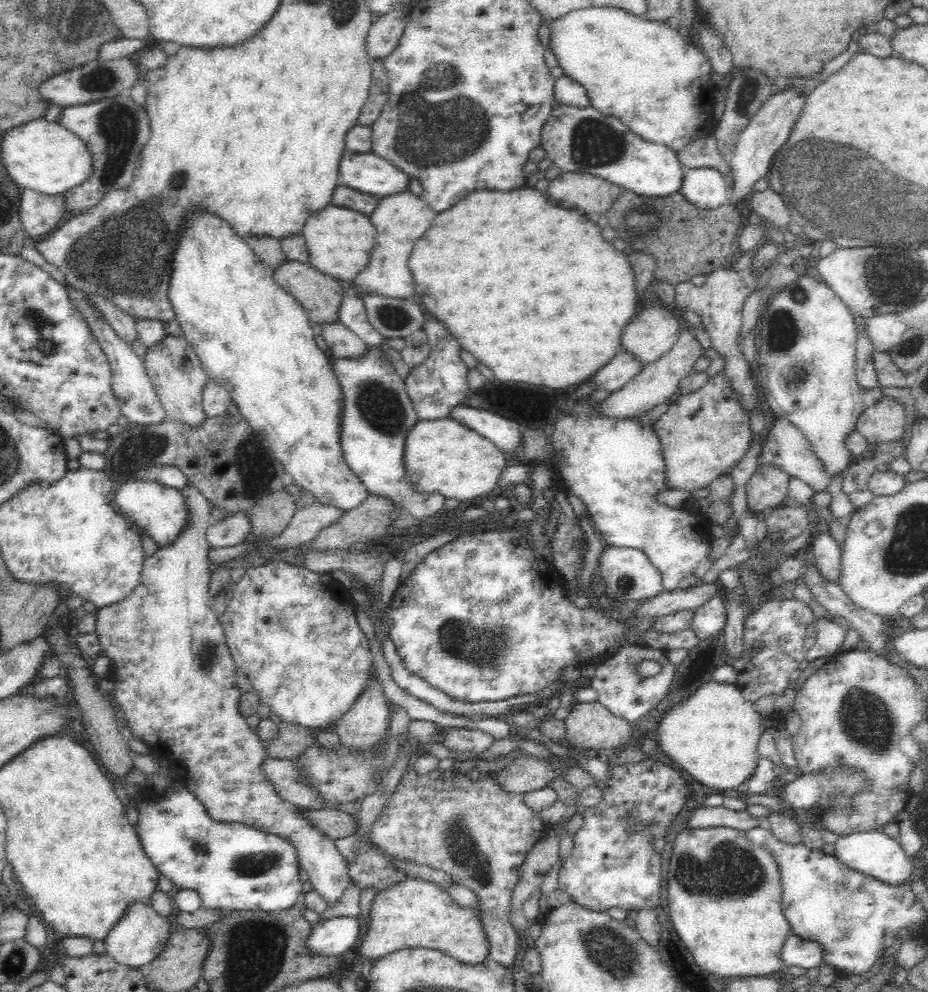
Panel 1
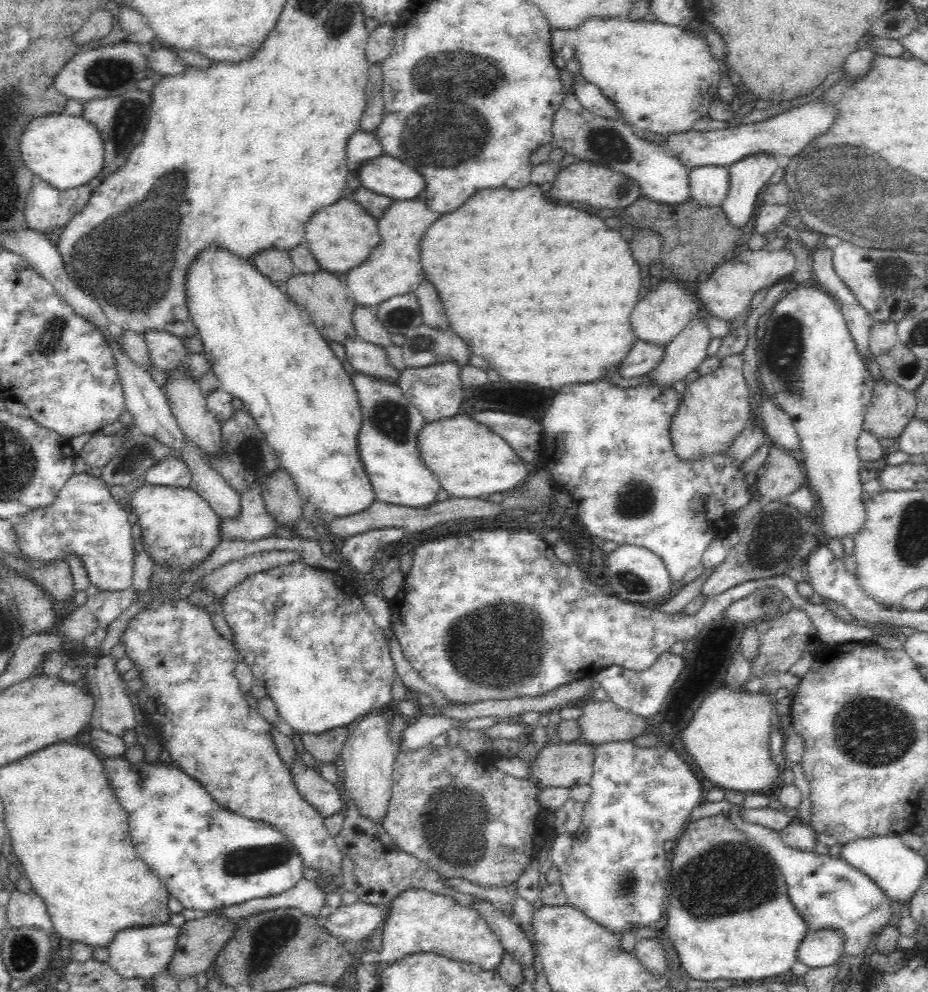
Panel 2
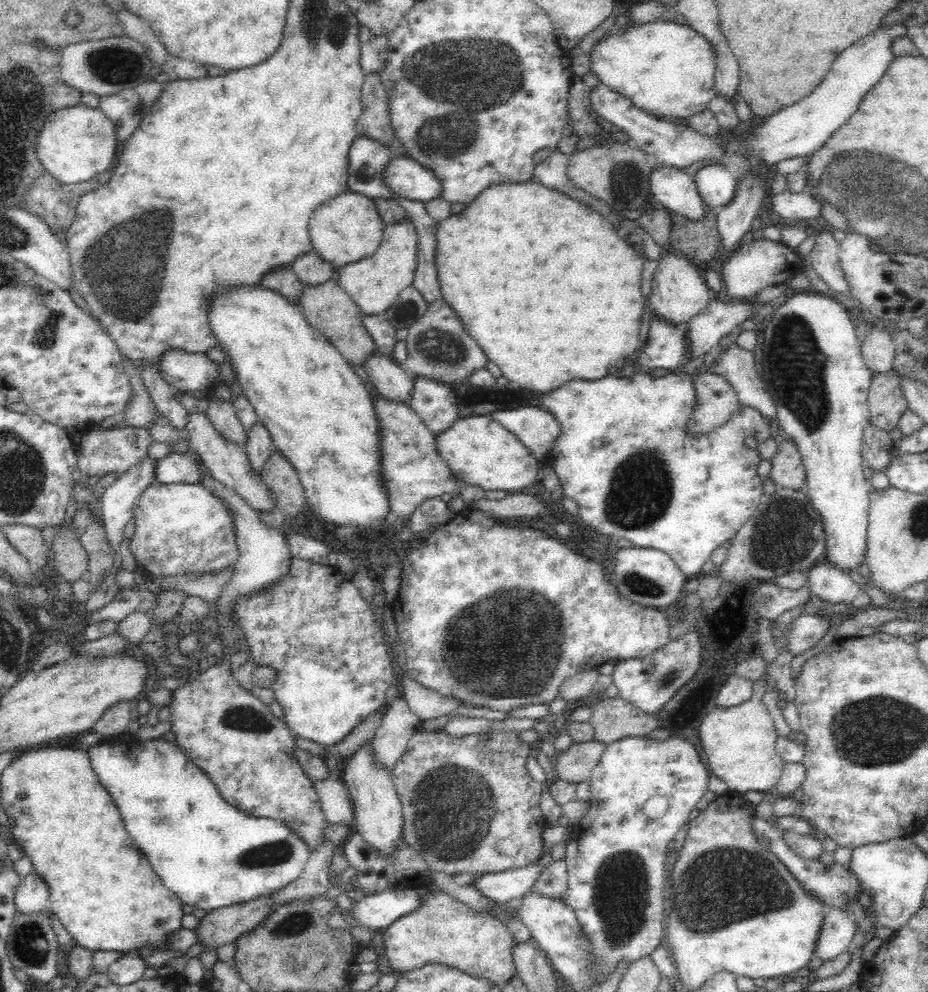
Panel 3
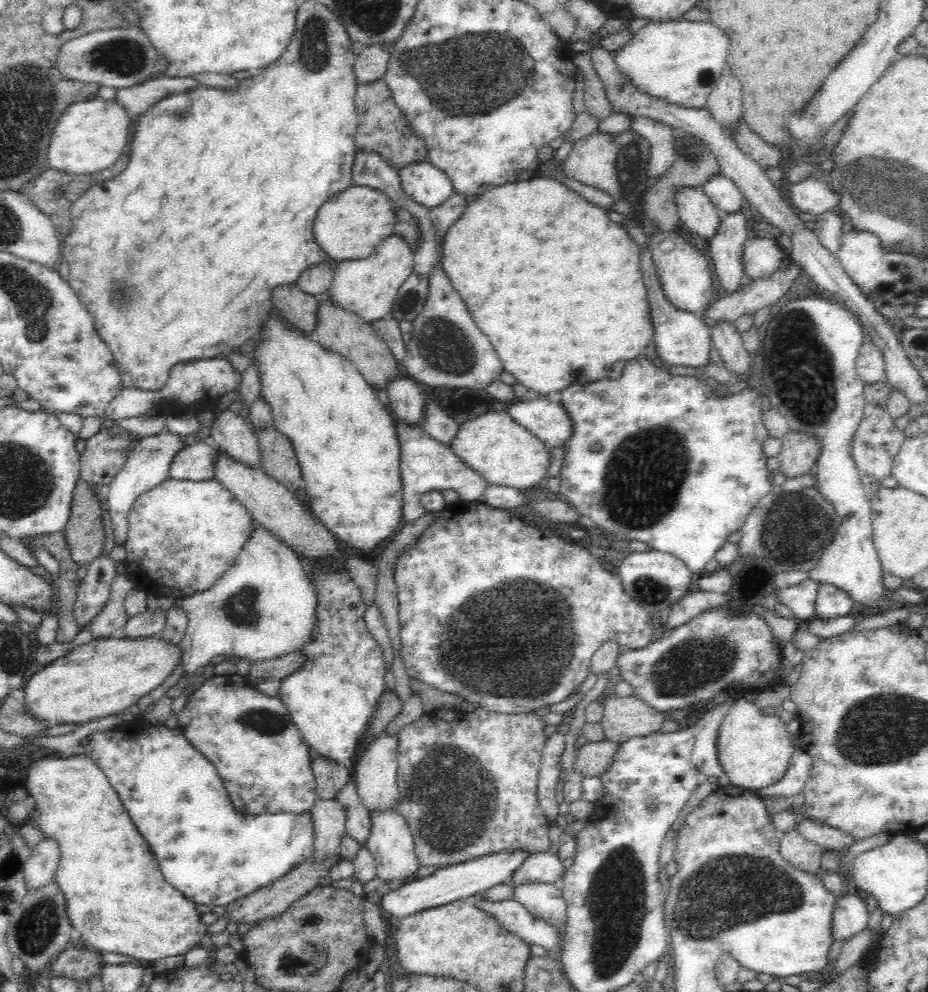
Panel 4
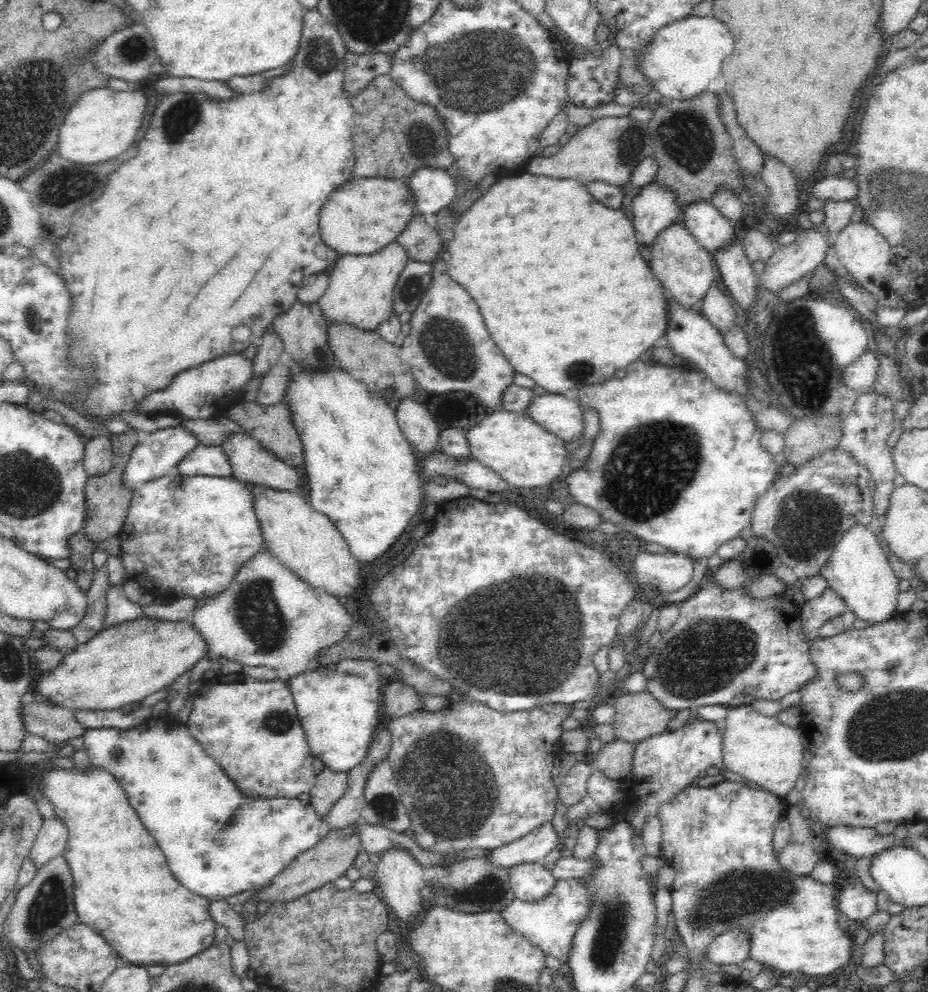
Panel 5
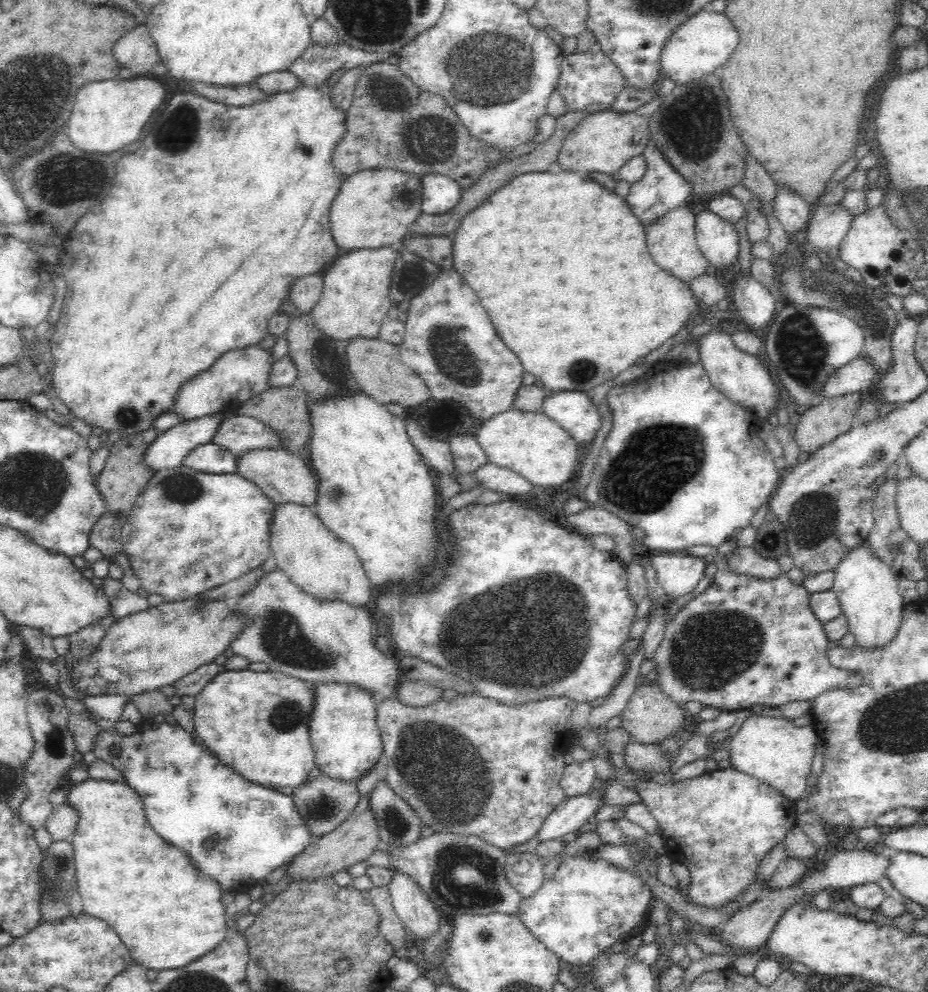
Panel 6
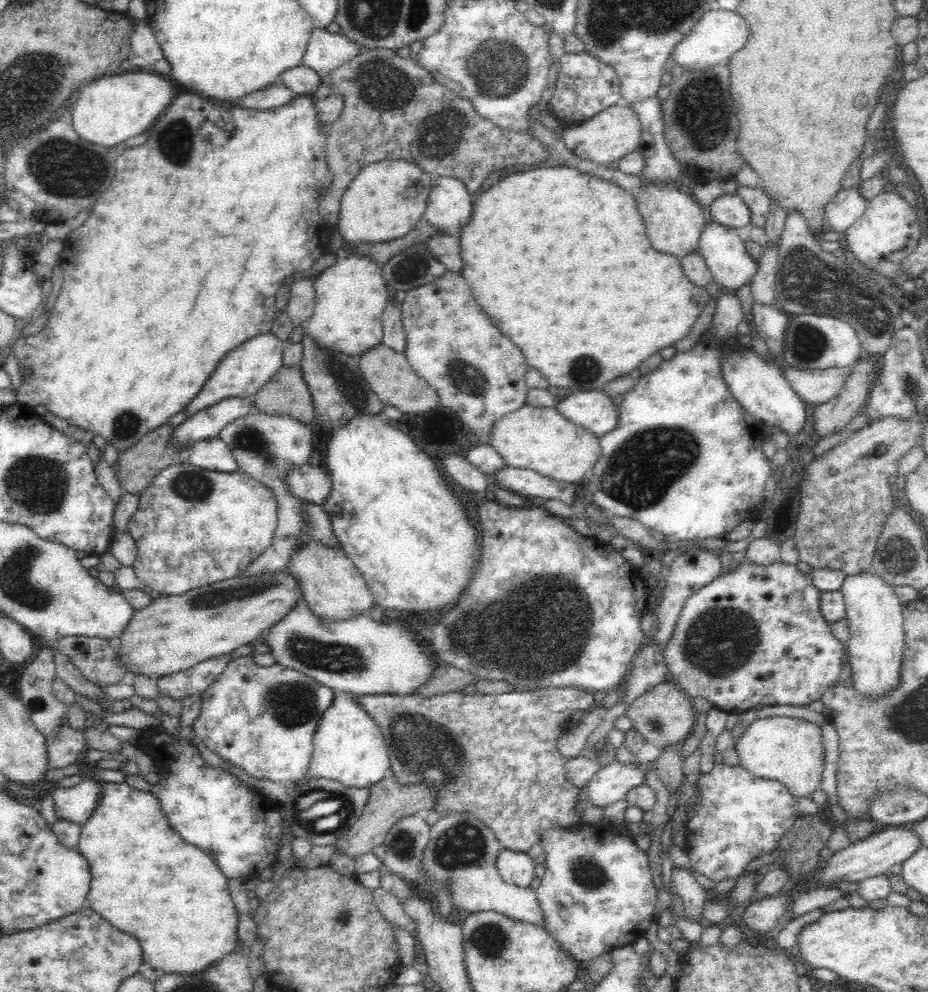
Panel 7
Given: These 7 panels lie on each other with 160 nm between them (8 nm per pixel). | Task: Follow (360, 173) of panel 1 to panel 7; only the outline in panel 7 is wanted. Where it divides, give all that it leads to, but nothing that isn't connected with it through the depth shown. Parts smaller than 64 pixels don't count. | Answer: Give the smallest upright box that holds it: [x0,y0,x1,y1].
[424,177,474,231]

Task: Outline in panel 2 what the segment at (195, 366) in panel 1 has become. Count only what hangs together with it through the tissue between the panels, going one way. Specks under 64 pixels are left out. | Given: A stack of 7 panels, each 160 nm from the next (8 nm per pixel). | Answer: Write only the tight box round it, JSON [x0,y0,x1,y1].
[162,368,223,455]

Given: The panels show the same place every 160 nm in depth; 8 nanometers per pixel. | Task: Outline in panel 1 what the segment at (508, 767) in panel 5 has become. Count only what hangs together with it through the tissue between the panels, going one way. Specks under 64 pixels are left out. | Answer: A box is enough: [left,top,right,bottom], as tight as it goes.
[368,764,583,969]

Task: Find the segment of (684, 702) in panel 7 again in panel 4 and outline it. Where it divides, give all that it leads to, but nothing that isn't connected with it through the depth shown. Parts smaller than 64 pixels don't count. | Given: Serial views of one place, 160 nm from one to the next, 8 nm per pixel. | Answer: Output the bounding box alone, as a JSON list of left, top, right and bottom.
[600,695,668,743]

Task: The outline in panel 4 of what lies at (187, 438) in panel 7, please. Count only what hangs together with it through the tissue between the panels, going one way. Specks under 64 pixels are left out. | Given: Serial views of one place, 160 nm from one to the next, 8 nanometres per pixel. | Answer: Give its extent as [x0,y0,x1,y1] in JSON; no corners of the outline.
[105,430,185,544]

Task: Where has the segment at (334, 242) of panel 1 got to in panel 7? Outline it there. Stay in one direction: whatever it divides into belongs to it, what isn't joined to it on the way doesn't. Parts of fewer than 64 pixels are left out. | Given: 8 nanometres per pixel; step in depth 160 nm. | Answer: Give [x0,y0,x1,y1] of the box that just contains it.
[336,159,436,246]

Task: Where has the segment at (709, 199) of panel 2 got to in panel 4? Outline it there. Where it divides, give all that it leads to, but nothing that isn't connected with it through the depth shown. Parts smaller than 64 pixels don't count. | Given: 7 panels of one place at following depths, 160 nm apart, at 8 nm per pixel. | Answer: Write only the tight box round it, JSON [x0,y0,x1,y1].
[702,172,744,215]

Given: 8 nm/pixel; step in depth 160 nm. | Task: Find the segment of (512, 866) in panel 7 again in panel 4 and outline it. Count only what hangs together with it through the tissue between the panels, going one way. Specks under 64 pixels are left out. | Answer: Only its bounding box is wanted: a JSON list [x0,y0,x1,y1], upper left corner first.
[514,883,568,952]

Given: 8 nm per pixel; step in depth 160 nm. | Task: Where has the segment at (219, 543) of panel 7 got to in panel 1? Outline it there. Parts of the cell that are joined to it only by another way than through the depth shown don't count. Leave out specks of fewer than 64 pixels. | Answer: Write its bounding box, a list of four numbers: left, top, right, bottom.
[112,479,188,547]

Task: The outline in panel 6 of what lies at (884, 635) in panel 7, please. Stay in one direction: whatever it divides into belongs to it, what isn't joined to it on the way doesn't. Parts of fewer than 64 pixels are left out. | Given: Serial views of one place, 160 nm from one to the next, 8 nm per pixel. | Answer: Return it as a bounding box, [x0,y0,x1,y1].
[831,544,905,652]

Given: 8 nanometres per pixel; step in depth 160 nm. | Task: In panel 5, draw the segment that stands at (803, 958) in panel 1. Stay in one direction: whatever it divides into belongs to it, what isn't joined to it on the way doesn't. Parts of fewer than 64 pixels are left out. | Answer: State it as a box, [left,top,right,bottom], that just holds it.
[837,883,877,927]

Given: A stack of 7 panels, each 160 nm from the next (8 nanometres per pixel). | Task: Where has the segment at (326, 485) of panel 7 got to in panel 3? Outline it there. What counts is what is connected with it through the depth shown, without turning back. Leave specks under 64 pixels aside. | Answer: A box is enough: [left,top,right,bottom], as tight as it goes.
[207,398,247,445]

